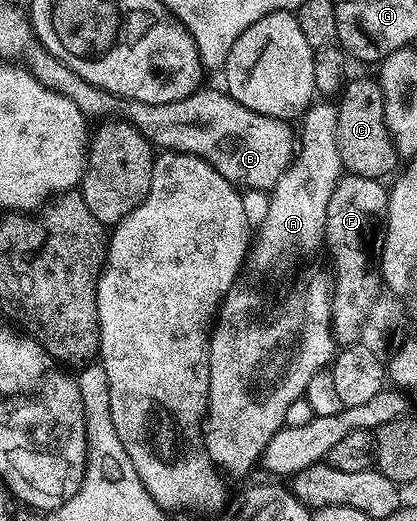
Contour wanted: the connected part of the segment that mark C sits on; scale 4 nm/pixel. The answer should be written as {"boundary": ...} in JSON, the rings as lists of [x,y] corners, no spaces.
{"boundary":[[[375,77],[356,78],[353,82],[351,79],[345,85],[340,100],[336,106],[338,116],[336,143],[341,167],[350,174],[387,179],[387,174],[392,169],[393,171],[397,169],[398,155],[386,128],[384,97],[379,81]]]}

